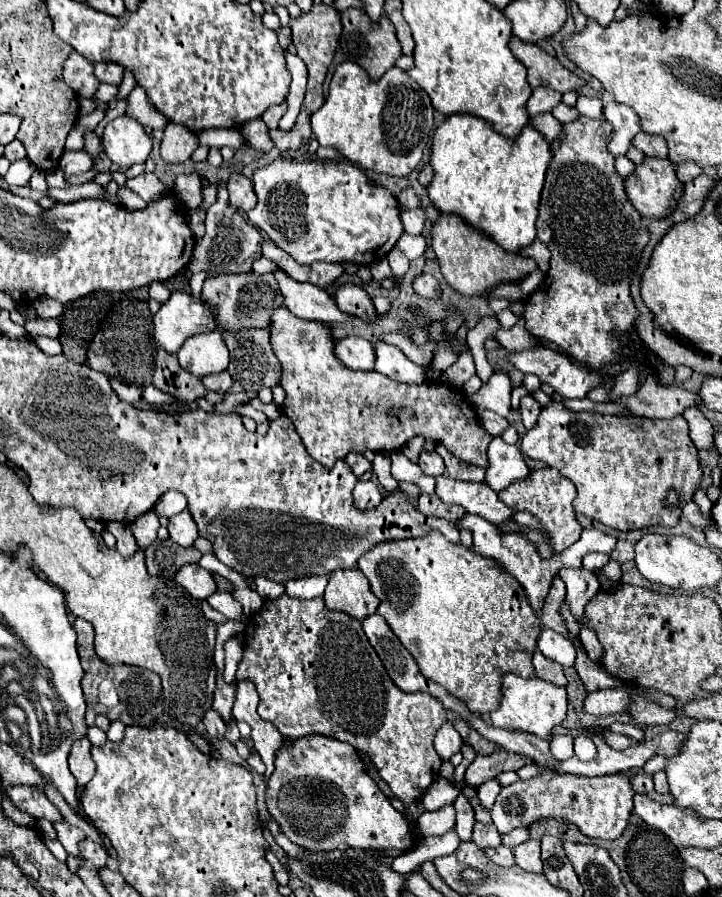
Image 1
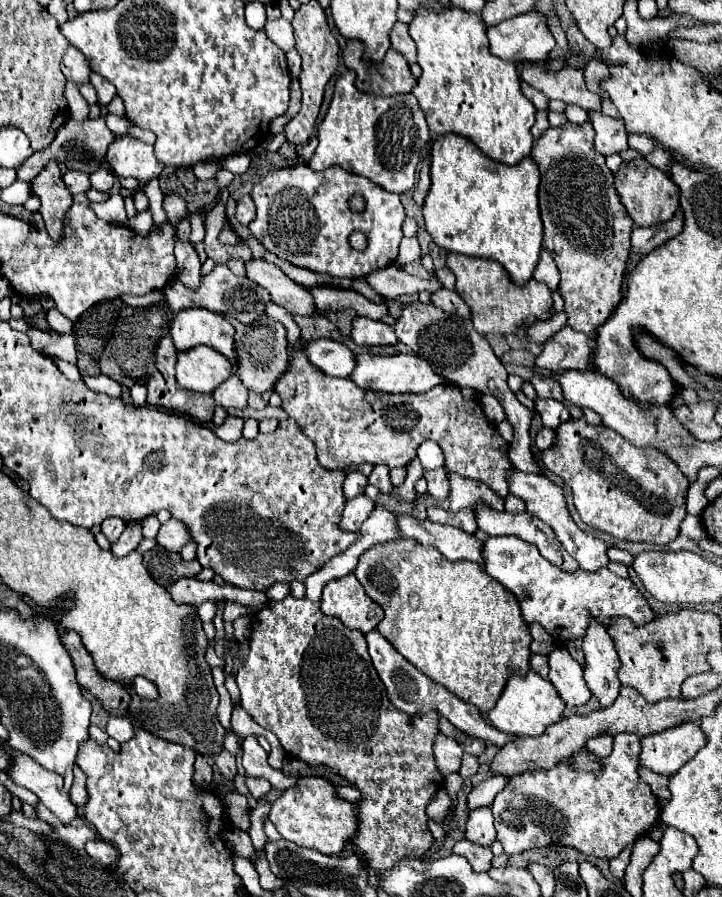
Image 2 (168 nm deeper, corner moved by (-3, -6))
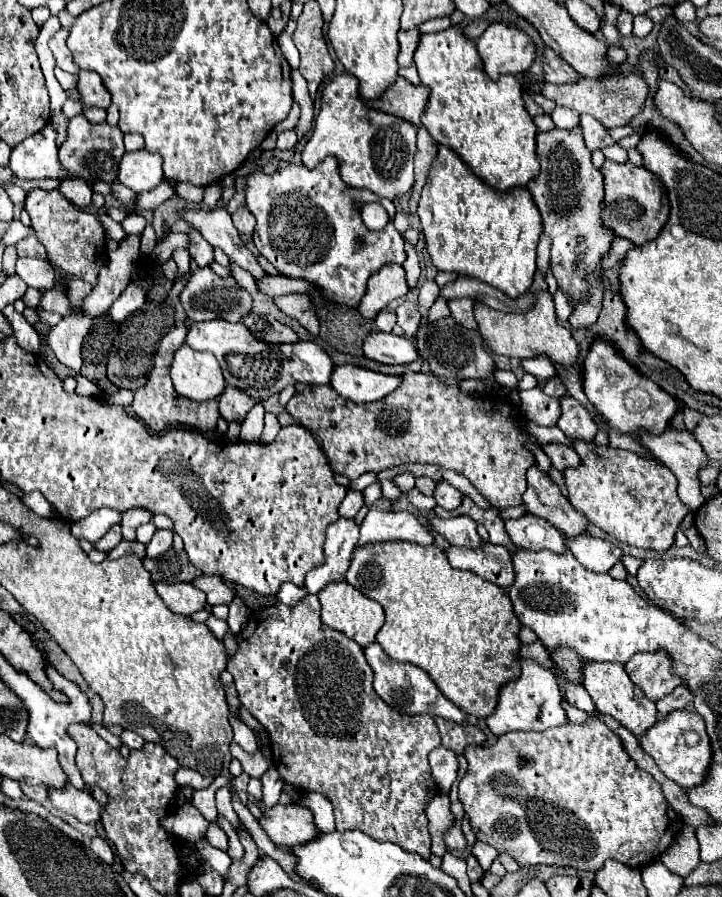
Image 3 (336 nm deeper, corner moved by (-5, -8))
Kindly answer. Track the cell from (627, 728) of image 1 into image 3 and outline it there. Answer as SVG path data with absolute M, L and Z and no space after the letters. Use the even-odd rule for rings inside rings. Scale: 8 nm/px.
M590 718L586 726L564 724L564 726L558 726L554 730L544 730L544 732L510 732L510 734L500 736L496 740L496 744L492 744L492 746L468 746L464 756L468 758L470 766L468 766L468 774L460 782L460 794L458 796L460 796L460 802L464 804L466 814L470 816L476 838L480 838L482 842L488 842L498 852L506 852L520 866L556 864L556 866L574 866L574 868L580 868L580 870L598 870L598 868L604 866L604 860L614 858L614 860L618 860L626 866L640 868L648 862L654 862L672 844L672 840L676 838L676 834L682 830L682 824L684 824L682 818L666 802L666 798L660 790L660 784L648 772L638 770L636 762L624 750L620 736L614 734L610 728L606 728L598 718ZM522 760L526 760L526 766L520 764Z

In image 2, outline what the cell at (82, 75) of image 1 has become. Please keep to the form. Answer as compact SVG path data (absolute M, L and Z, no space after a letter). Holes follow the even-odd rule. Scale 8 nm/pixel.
M74 46L66 48L62 62L60 62L60 70L68 80L76 84L88 82L88 76L90 76L90 66L86 64L86 58Z

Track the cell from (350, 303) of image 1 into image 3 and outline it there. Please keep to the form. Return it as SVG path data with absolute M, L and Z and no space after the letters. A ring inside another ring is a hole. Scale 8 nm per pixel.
M370 332L364 338L364 356L382 364L406 364L414 362L418 358L418 352L414 348L412 340L406 340L404 336L386 334L386 332Z

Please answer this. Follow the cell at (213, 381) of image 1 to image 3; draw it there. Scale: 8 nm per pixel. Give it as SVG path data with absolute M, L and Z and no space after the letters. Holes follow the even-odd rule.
M226 386L224 392L220 394L220 414L228 422L232 420L242 422L254 404L256 404L254 398L248 398L246 392L234 386Z

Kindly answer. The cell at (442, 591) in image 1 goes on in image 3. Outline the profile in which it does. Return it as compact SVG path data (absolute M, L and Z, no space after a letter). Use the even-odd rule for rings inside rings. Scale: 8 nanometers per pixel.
M408 542L368 544L354 550L346 580L364 596L382 604L386 622L376 634L376 642L384 652L398 660L420 666L430 674L446 698L450 698L466 714L484 720L498 704L500 688L522 674L520 668L520 622L512 610L512 602L504 588L486 582L468 570L450 568L438 546L418 546Z

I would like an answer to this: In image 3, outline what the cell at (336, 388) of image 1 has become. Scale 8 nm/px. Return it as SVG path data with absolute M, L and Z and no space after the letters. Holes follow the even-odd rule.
M406 372L406 374L404 374L404 384L402 384L400 388L396 388L392 394L388 394L388 396L382 400L384 404L388 404L388 414L374 414L366 404L356 404L356 402L346 400L346 398L342 398L340 394L336 394L336 390L332 390L330 384L328 384L328 386L294 386L294 388L296 388L296 394L290 398L286 410L292 414L294 420L298 420L302 426L306 426L312 434L316 434L316 436L320 438L322 450L324 450L324 454L326 454L326 458L328 458L328 466L330 466L336 474L342 474L342 476L348 476L350 480L356 480L356 478L362 476L364 472L380 472L380 470L386 470L386 468L392 468L392 466L398 466L398 464L424 462L424 464L436 464L436 466L440 466L440 468L448 468L448 470L454 470L454 472L466 476L466 478L472 482L472 486L474 486L492 506L496 506L496 508L500 508L500 510L502 510L502 508L508 508L508 506L520 506L520 504L522 504L522 494L526 492L526 470L530 468L530 464L532 464L532 460L534 460L534 454L532 454L530 450L522 448L522 444L524 444L526 440L532 440L532 438L528 438L526 434L522 434L520 430L514 428L514 420L518 418L520 410L518 410L518 406L514 406L514 402L510 402L510 398L508 398L508 400L506 400L504 396L498 398L496 394L492 394L492 398L490 398L490 396L470 398L470 396L460 394L454 384L446 384L446 382L438 380L438 378L432 376L432 374Z

